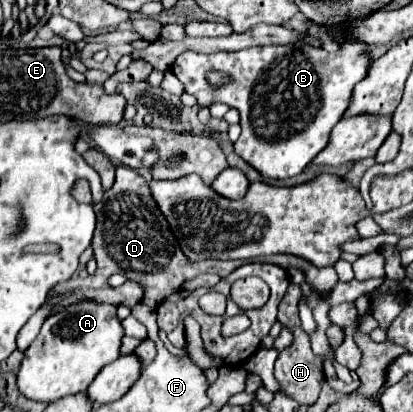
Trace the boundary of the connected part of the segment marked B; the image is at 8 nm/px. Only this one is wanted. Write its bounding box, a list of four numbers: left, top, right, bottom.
[171,38,369,178]

